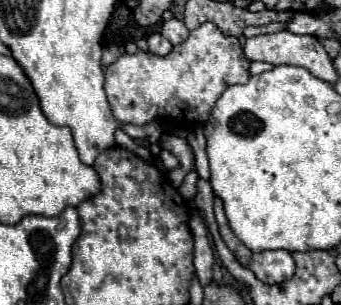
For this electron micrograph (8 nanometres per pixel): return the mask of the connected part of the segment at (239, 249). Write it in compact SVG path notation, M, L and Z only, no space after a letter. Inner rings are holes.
M215 197L215 219L219 223L219 231L223 241L227 243L227 247L231 249L231 253L235 253L235 259L251 269L255 273L255 277L267 285L273 283L283 283L287 279L293 277L295 273L295 263L289 251L263 251L263 253L251 253L229 229L229 223L225 219L225 211L223 211L223 203Z

